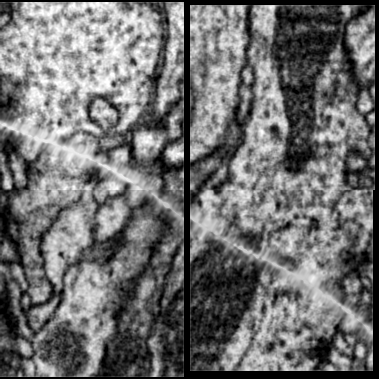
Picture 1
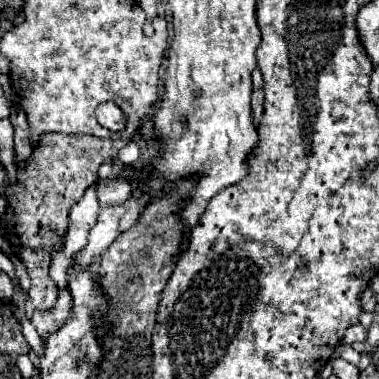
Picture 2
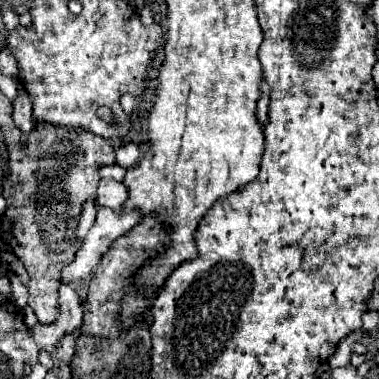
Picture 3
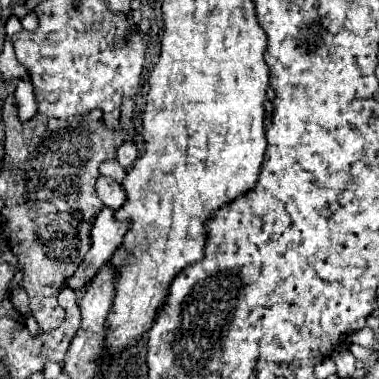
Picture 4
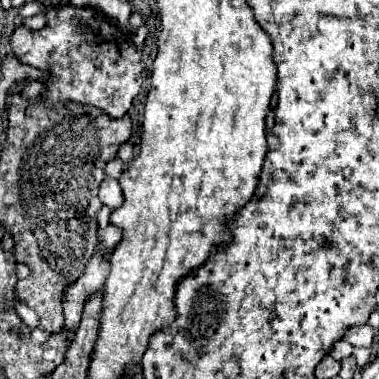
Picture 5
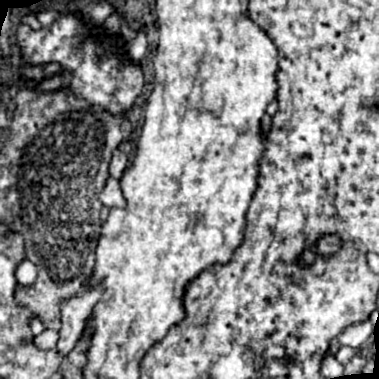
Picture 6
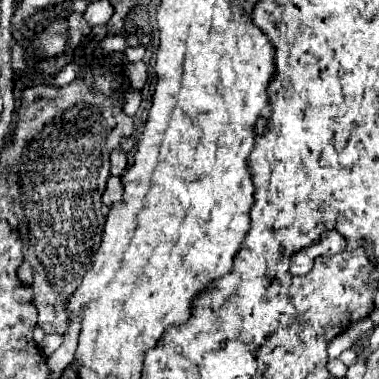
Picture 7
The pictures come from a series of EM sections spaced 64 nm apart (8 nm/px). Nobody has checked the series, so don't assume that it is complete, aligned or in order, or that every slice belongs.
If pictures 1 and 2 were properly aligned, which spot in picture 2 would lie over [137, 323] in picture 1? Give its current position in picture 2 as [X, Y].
[140, 324]

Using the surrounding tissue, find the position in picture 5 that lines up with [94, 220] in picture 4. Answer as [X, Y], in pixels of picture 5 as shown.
[94, 220]

